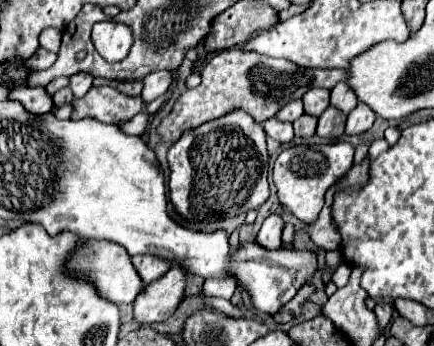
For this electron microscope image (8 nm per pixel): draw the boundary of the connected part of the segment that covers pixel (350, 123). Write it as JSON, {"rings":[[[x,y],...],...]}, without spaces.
{"rings":[[[359,103],[349,115],[347,115],[347,127],[345,127],[345,133],[347,135],[361,135],[365,133],[375,121],[375,113],[365,105],[365,103]]]}

